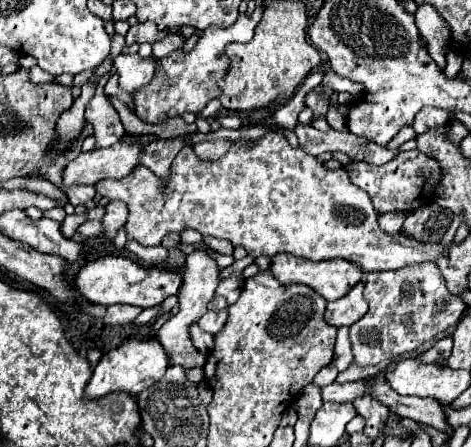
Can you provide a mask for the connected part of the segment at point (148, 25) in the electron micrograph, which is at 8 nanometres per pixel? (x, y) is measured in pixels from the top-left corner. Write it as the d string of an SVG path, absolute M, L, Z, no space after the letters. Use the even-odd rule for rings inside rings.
M139 22L133 28L129 28L125 38L127 38L127 44L133 44L133 42L139 42L139 44L149 42L149 44L153 44L153 42L161 40L163 36L165 36L165 32L159 32L153 22Z

